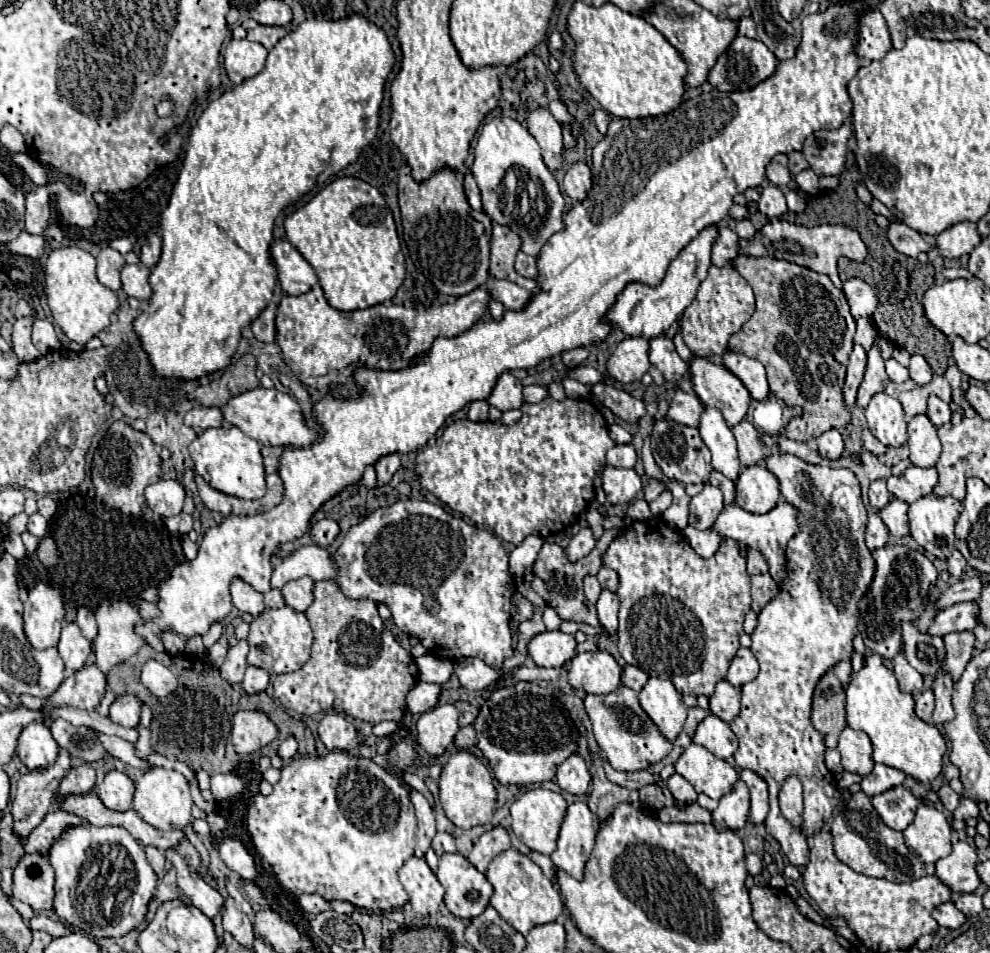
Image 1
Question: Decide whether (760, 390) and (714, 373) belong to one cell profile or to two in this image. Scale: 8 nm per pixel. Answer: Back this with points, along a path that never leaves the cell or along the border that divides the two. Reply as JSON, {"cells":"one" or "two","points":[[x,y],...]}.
{"cells":"two","points":[[723,364],[730,372],[733,372],[742,380],[753,400]]}

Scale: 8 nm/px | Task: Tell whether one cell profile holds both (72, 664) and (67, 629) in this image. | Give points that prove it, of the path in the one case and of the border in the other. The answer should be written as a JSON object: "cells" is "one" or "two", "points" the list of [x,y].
{"cells":"one","points":[[74,655]]}

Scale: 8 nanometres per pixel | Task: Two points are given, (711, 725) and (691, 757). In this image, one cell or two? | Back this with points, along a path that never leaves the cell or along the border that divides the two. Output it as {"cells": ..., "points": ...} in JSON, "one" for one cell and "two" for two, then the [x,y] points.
{"cells":"two","points":[[693,743],[699,744],[700,746],[704,746],[704,748],[710,750],[710,752],[712,752],[714,756],[727,760]]}

